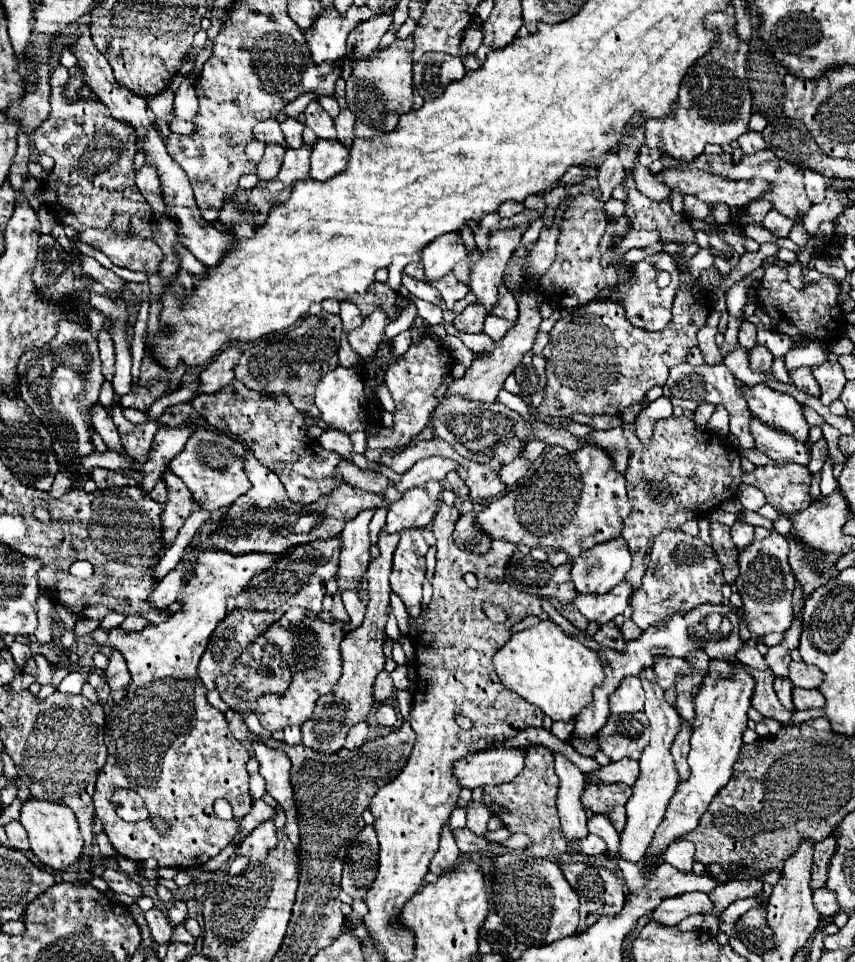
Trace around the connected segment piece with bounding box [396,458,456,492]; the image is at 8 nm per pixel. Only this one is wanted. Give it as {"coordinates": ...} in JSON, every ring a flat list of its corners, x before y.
{"coordinates":[[428,458,428,460,420,460,410,472,406,472,402,476,400,482,396,482,396,488,400,492,406,492,408,488,420,486,428,480,444,480,446,474,450,470,456,470,456,462,448,460,448,458]]}

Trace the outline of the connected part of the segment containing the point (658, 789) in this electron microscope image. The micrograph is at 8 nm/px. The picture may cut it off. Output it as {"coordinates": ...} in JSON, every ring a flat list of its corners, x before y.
{"coordinates":[[640,674,638,676,642,680,642,686,646,690,646,706,644,712,650,720,650,742,644,746,642,754,640,754,640,776,638,782,632,786,634,794,626,804,626,826,620,832,620,846,618,846,618,858,624,858,628,862,640,862,646,854,648,844,654,838,654,832,658,828,658,824,664,818,666,806,672,798,672,794,676,792,678,786,678,770,674,766,672,754,670,754,670,746,674,736,680,730,680,716,678,712,668,706,668,702,664,700,664,690,656,684,656,676,654,674]]}

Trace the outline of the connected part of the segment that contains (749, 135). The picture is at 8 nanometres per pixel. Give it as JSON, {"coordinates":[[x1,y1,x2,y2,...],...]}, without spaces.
{"coordinates":[[752,130,746,132,746,134,742,134,742,136,738,138,738,144,740,144,740,148,742,148,744,154,754,154,754,152,766,148,764,138,762,138,758,132,752,132]]}

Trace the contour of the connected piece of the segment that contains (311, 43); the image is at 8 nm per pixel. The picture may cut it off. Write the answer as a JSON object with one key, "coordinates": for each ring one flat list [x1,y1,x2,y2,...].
{"coordinates":[[397,4,391,8,374,10,368,6,364,6,364,8,352,6,346,16,338,16,336,10,332,10,332,8,324,10,324,14,320,18,316,18,312,28,304,34,312,60,316,64,320,64,320,62,336,62,336,60,344,58,346,38,360,20,368,20,382,14,391,15,396,8]]}

